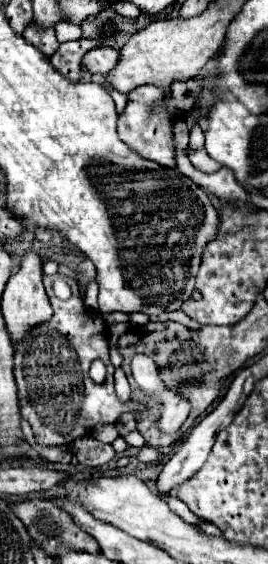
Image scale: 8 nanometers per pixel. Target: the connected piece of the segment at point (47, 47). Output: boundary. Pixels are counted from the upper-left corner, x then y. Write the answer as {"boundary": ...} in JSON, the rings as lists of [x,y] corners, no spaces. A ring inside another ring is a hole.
{"boundary":[[[31,22],[25,32],[23,32],[23,38],[27,42],[31,42],[33,46],[37,46],[47,58],[59,48],[59,42],[55,38],[55,30],[53,28],[39,28],[35,22]]]}

